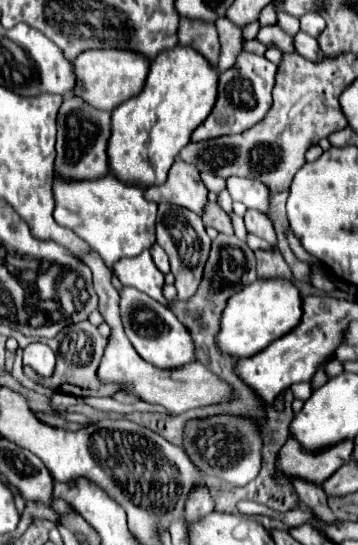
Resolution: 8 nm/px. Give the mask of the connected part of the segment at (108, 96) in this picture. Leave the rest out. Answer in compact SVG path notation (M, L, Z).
M86 50L82 52L74 62L78 86L74 88L74 94L80 94L88 104L94 108L114 110L124 100L130 100L132 96L140 94L150 70L150 60L144 58L138 52L130 50Z

